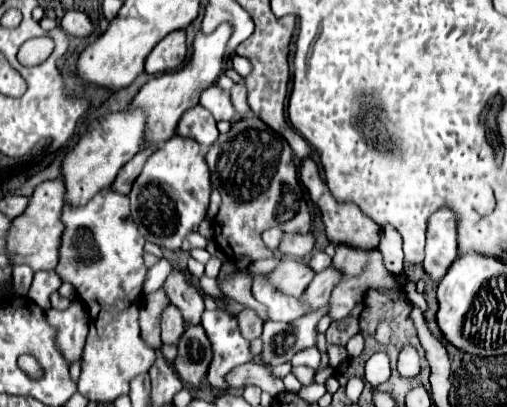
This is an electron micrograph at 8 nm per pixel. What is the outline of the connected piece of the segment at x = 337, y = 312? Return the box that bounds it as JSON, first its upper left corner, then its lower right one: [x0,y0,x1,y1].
[330,245,400,319]

